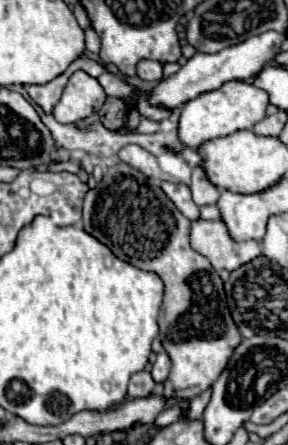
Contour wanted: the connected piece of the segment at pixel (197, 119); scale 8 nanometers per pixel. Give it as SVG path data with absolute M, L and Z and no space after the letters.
M226 81L226 83L222 83L220 89L200 93L198 97L190 99L182 107L178 137L184 145L188 145L190 149L196 149L200 143L208 141L208 139L226 137L240 129L252 129L254 123L258 123L266 117L268 103L270 101L268 101L266 91L254 87L246 81Z

